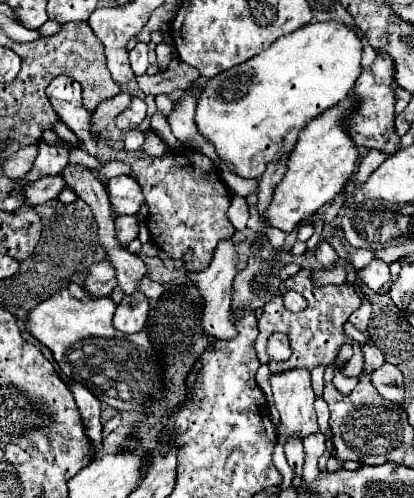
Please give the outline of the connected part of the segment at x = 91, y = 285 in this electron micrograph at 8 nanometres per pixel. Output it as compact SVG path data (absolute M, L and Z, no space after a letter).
M109 259L97 261L89 267L87 277L83 281L83 289L89 297L99 299L99 297L111 297L113 289L117 287L115 279L115 267L111 265Z

